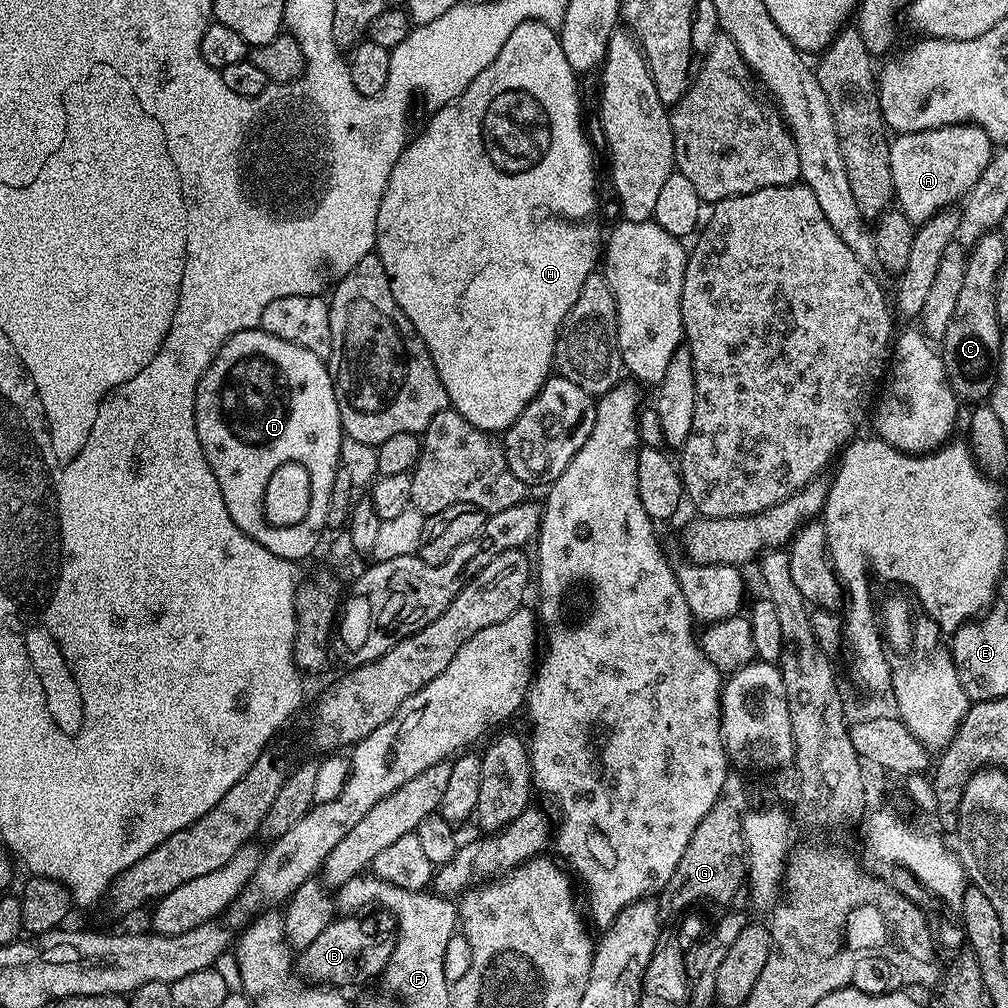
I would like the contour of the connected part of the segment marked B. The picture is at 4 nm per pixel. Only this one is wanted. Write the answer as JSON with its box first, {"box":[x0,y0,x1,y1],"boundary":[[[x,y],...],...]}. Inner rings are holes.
{"box":[294,910,396,986],"boundary":[[[376,910],[366,915],[346,914],[333,920],[310,946],[299,949],[294,968],[305,981],[317,986],[356,984],[359,980],[372,980],[375,976],[377,979],[390,962],[395,945],[396,919],[391,912]]]}

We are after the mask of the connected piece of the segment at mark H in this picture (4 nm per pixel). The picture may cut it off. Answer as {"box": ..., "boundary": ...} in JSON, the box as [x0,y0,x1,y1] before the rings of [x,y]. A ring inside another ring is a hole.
{"box":[374,20,602,434],"boundary":[[[541,20],[522,22],[514,34],[506,38],[506,46],[498,50],[498,58],[494,58],[494,62],[490,62],[490,66],[486,66],[486,70],[482,70],[470,86],[466,86],[458,99],[435,109],[429,115],[432,117],[428,125],[404,145],[400,157],[392,164],[392,173],[388,175],[388,185],[378,206],[374,254],[382,266],[386,266],[386,278],[390,278],[394,302],[402,306],[402,314],[410,318],[426,350],[430,350],[438,378],[442,378],[442,386],[446,386],[450,407],[462,414],[466,422],[478,426],[478,430],[493,434],[507,432],[553,371],[560,323],[566,318],[570,306],[578,302],[582,282],[586,282],[602,256],[602,232],[600,236],[600,224],[596,221],[596,172],[592,169],[592,144],[580,121],[580,88],[576,79],[578,73],[566,60],[557,29],[543,24]]]}

